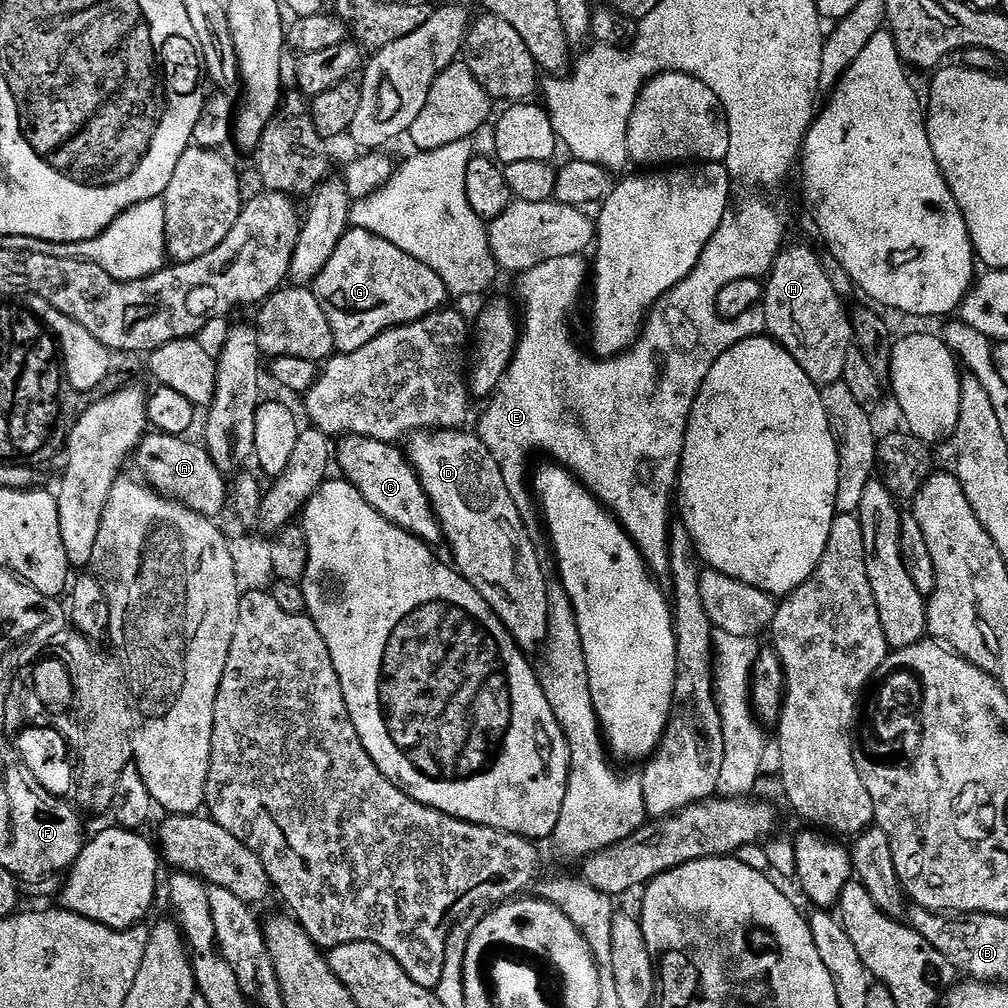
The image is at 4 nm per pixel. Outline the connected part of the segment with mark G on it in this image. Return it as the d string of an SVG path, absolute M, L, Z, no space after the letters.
M349 227L342 242L338 242L311 290L318 298L318 306L322 306L322 314L326 314L326 322L330 322L337 353L362 350L378 334L441 311L450 300L442 278L430 266L410 258L386 238L354 227Z

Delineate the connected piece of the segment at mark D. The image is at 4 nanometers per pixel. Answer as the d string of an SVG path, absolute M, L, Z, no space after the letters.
M468 430L415 433L407 441L406 455L436 510L443 539L446 544L448 540L448 548L453 556L451 559L460 575L466 578L466 582L470 582L470 586L474 586L474 590L478 590L478 594L482 594L482 598L486 598L490 610L494 610L508 633L515 638L516 645L525 653L532 654L535 648L537 651L548 639L548 580L544 577L536 544L524 525L527 524L525 517L520 515L514 498L510 498L510 490L506 490L498 462L492 457L490 450L486 450L475 431L464 431Z

